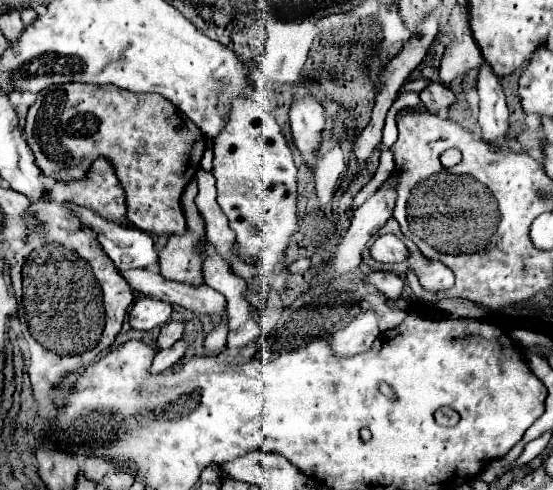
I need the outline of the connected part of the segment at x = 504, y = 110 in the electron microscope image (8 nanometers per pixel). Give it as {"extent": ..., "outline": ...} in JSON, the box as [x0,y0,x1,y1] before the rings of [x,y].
{"extent":[478,65,508,149],"outline":[[[484,65],[480,69],[478,95],[480,95],[478,123],[482,127],[482,135],[488,143],[492,143],[496,149],[500,149],[500,145],[494,143],[494,139],[502,137],[508,129],[508,107],[504,101],[500,81],[488,65]]]}

